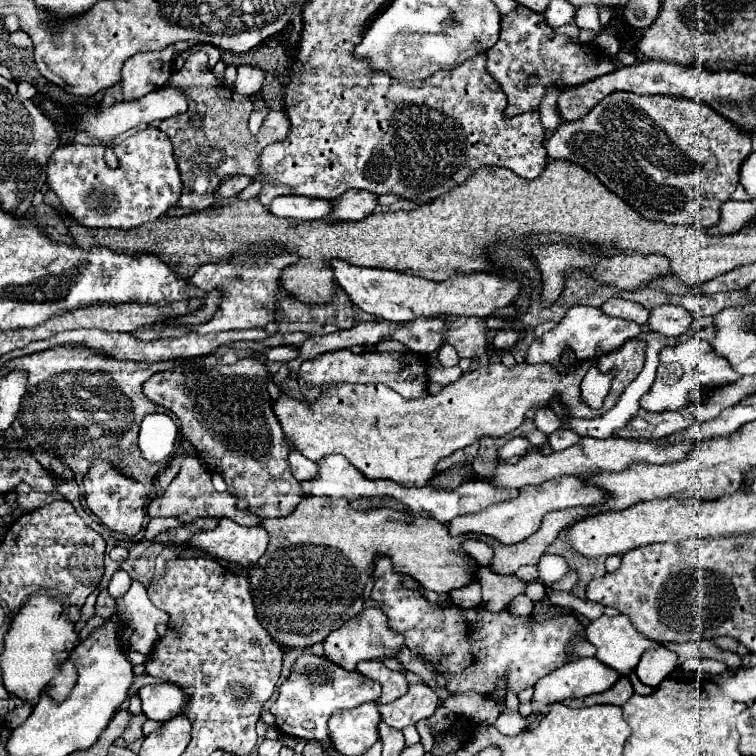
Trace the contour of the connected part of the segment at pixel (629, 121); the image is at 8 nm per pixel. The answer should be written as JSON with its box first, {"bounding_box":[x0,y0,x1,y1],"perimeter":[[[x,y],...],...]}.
{"bounding_box":[546,91,752,227],"perimeter":[[[616,91],[604,97],[582,119],[560,125],[546,141],[546,151],[552,159],[568,159],[594,173],[612,193],[622,197],[648,221],[712,227],[718,223],[720,205],[730,199],[738,185],[740,165],[750,155],[752,141],[736,123],[728,123],[720,113],[712,111],[712,107],[694,99]]]}

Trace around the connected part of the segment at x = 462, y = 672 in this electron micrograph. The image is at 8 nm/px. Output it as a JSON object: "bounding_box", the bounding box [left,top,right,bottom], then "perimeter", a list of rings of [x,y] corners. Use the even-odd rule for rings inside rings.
{"bounding_box":[372,555,586,695],"perimeter":[[[384,555],[374,557],[374,589],[372,589],[372,599],[380,603],[380,609],[388,617],[388,627],[406,639],[406,647],[414,653],[424,657],[424,661],[432,663],[432,667],[444,675],[446,679],[446,689],[448,693],[478,693],[478,695],[492,695],[498,687],[500,681],[504,681],[506,691],[520,693],[536,683],[536,679],[544,677],[546,673],[554,671],[556,667],[562,667],[574,657],[574,649],[570,647],[572,641],[586,639],[584,625],[576,621],[574,615],[554,615],[550,619],[538,619],[534,613],[530,615],[514,615],[508,609],[502,611],[490,611],[484,605],[472,607],[472,609],[462,609],[456,605],[432,605],[420,591],[408,589],[404,585],[404,579],[408,575],[396,573],[392,567],[392,561],[388,561]]]}

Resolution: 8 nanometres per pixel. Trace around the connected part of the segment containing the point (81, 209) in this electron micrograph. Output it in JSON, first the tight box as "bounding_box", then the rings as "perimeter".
{"bounding_box":[48,129,182,229],"perimeter":[[[148,129],[140,131],[132,137],[128,137],[124,143],[114,147],[114,155],[118,159],[118,167],[110,169],[104,161],[106,147],[104,145],[78,145],[70,143],[54,151],[48,163],[48,185],[50,189],[60,197],[64,209],[78,219],[78,223],[86,227],[114,227],[114,229],[132,229],[140,227],[148,221],[154,221],[162,217],[178,199],[182,191],[182,181],[180,181],[180,171],[178,163],[174,157],[174,147],[172,141],[166,133],[158,129]]]}

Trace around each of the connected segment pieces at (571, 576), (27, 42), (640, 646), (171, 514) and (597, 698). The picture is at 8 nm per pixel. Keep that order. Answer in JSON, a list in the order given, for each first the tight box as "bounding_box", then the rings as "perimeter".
[{"bounding_box":[552,571,578,591],"perimeter":[[[570,571],[562,581],[558,581],[558,583],[554,583],[552,585],[552,589],[560,589],[560,591],[570,591],[574,585],[578,583],[578,571]]]},{"bounding_box":[8,29,32,49],"perimeter":[[[18,29],[18,31],[10,33],[10,35],[8,35],[8,43],[10,43],[10,45],[14,45],[14,47],[20,47],[20,49],[32,47],[32,39],[30,39],[22,29]]]},{"bounding_box":[586,615,658,675],"perimeter":[[[602,615],[600,619],[592,621],[586,631],[588,641],[596,647],[596,659],[614,669],[618,675],[630,675],[636,669],[642,653],[658,645],[656,641],[638,633],[624,615]]]},{"bounding_box":[147,455,260,525],"perimeter":[[[186,455],[182,461],[180,475],[174,479],[174,483],[168,485],[163,496],[153,499],[147,507],[147,514],[150,519],[180,519],[182,523],[196,523],[196,521],[206,521],[206,519],[222,519],[228,517],[240,525],[258,525],[260,519],[254,517],[248,511],[236,509],[236,497],[230,493],[218,493],[214,491],[210,483],[210,471],[204,467],[204,463],[198,457]]]},{"bounding_box":[564,677,634,707],"perimeter":[[[624,677],[624,679],[618,679],[616,685],[610,687],[610,691],[602,691],[602,693],[596,693],[596,695],[588,695],[584,699],[570,699],[570,701],[564,701],[564,703],[566,705],[572,705],[572,707],[590,707],[590,705],[598,705],[598,703],[624,705],[632,695],[634,695],[634,687],[632,687],[630,679]]]}]

